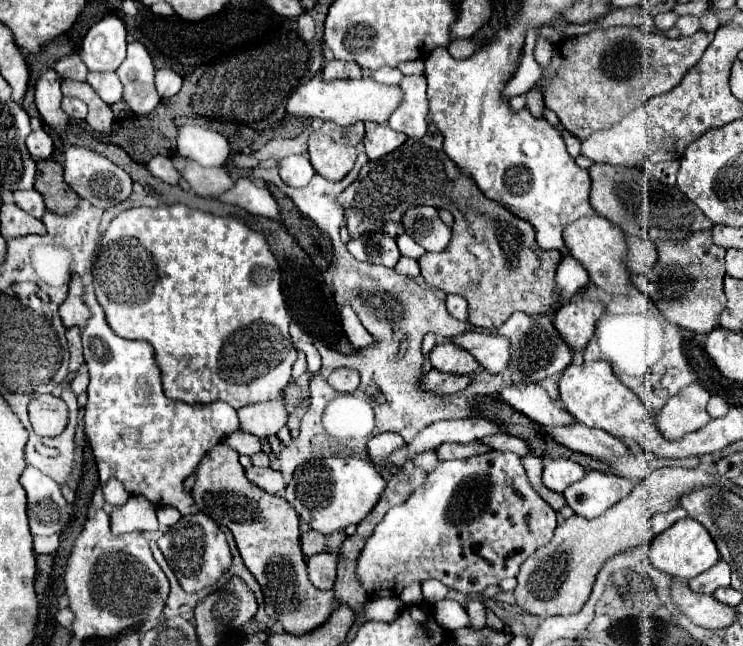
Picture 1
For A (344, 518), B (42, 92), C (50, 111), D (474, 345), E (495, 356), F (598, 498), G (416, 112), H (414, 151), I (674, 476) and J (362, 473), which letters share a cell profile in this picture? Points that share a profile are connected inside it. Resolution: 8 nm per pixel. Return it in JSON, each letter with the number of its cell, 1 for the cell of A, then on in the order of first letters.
{"A":1,"B":2,"C":2,"D":3,"E":3,"F":4,"G":5,"H":6,"I":7,"J":1}

